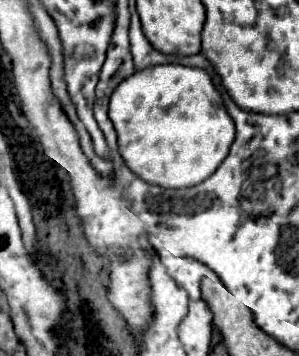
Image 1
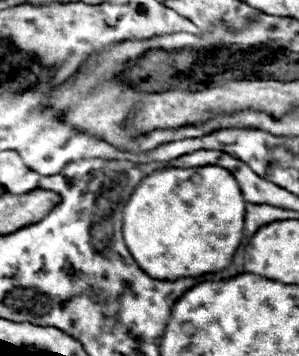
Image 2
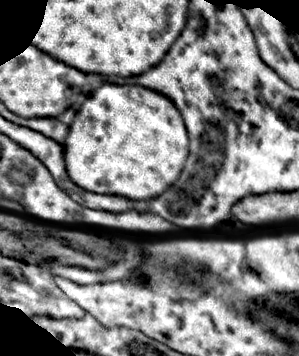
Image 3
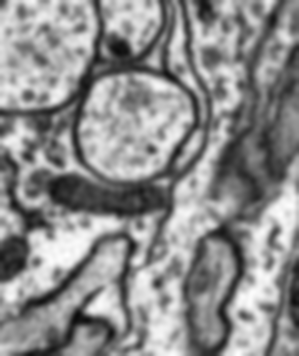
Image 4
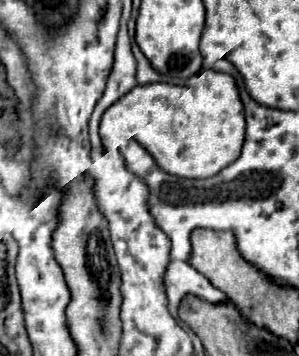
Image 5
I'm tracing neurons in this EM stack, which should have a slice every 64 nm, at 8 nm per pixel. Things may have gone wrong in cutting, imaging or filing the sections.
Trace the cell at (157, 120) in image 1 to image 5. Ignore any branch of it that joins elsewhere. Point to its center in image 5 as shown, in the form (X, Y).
(191, 119)

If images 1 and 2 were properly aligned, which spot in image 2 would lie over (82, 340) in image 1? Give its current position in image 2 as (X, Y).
(25, 59)

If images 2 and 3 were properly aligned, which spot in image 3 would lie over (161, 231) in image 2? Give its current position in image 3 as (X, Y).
(153, 140)

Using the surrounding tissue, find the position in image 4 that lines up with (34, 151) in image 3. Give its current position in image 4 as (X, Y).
(187, 52)

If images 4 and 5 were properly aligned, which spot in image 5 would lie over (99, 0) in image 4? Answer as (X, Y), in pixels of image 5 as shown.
(198, 14)

